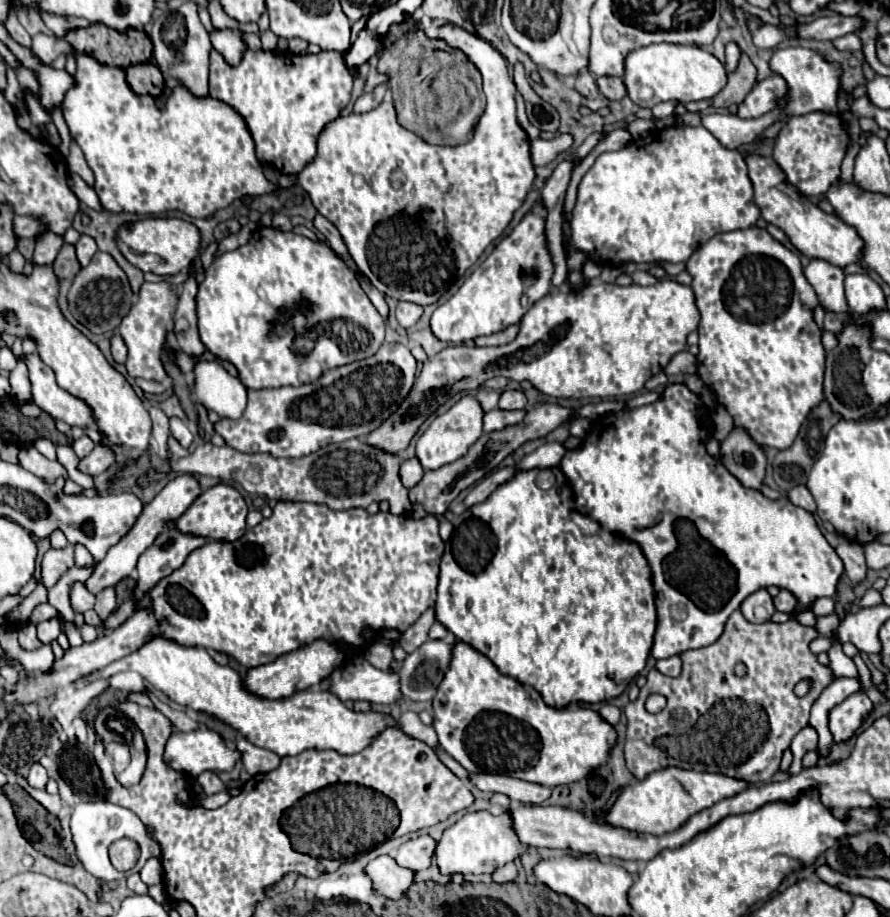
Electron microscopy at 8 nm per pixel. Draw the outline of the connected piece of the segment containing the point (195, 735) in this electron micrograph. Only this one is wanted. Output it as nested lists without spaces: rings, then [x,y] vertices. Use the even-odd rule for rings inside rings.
[[[201,727],[201,729],[189,731],[189,733],[173,731],[167,741],[167,747],[165,747],[165,761],[175,771],[197,777],[203,771],[233,771],[235,765],[241,761],[241,753],[239,753],[239,749],[227,747],[225,739],[219,733],[215,733],[207,727]]]

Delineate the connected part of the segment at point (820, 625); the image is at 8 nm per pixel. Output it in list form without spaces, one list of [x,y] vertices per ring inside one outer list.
[[[831,613],[831,615],[819,617],[819,619],[817,619],[817,625],[815,625],[815,629],[817,629],[821,635],[827,635],[827,637],[831,639],[831,635],[833,635],[833,631],[835,631],[837,623],[839,623],[839,617],[837,617],[837,613]]]

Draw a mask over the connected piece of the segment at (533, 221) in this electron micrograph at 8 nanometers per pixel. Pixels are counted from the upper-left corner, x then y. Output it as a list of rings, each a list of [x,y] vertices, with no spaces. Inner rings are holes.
[[[537,201],[521,223],[491,251],[491,255],[465,279],[459,291],[431,317],[431,331],[437,339],[461,345],[479,335],[493,335],[511,325],[521,323],[529,307],[551,291],[551,277],[555,271],[551,251],[545,235],[547,207]]]

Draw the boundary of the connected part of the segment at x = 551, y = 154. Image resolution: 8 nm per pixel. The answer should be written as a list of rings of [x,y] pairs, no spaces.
[[[559,135],[551,141],[545,139],[533,139],[531,141],[531,161],[533,165],[547,165],[551,163],[559,153],[567,151],[573,143],[571,135]]]

